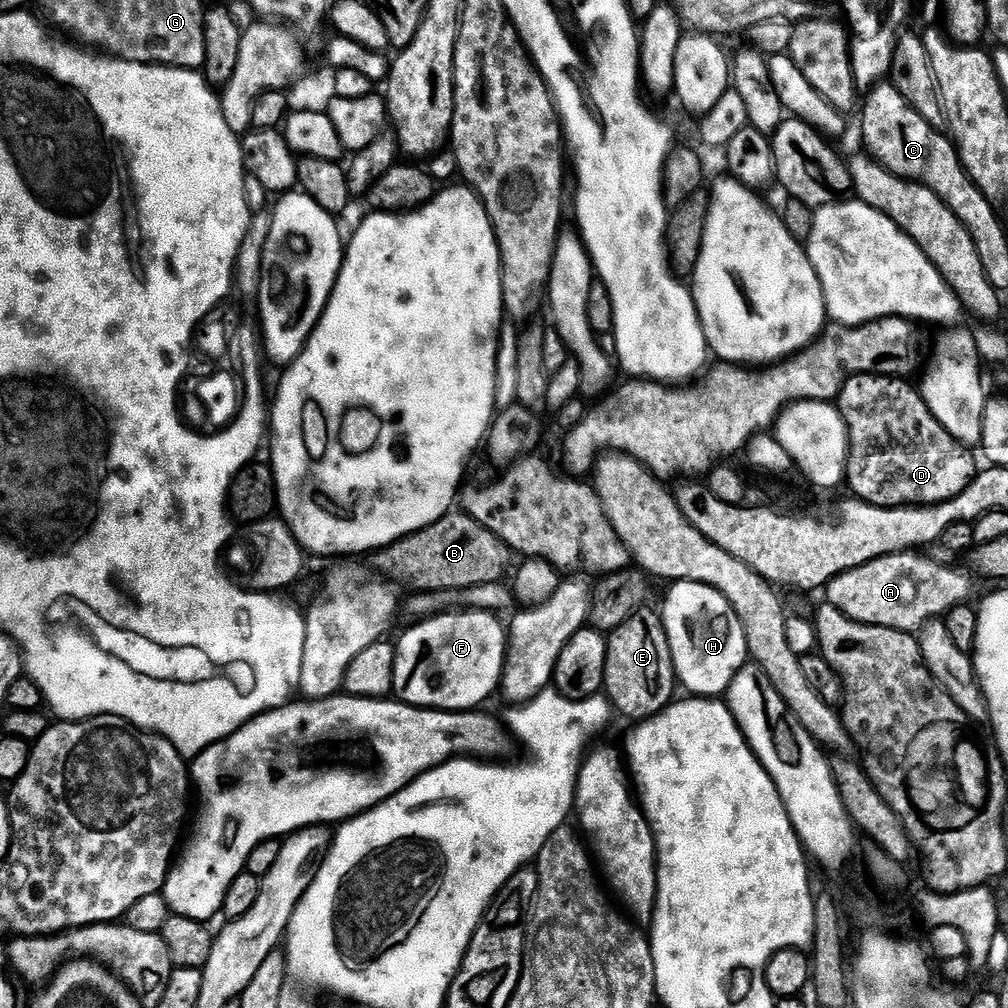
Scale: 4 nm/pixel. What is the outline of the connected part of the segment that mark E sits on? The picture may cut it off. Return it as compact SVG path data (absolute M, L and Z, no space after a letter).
M659 611L635 612L611 633L608 642L608 669L604 679L607 699L613 709L635 722L657 716L673 703L677 695L678 677L670 650L670 638L664 629L664 617Z

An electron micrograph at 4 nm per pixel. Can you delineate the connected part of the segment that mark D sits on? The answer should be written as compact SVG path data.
M852 376L844 384L838 397L838 407L847 420L853 437L858 434L858 424L874 424L884 420L884 424L898 426L898 438L888 438L886 456L872 456L865 451L862 456L864 469L856 484L855 495L879 508L902 508L905 506L927 506L952 500L971 486L978 475L976 460L969 449L947 432L938 422L924 400L921 389L915 388L907 379L884 376L884 398L880 398L880 376Z

